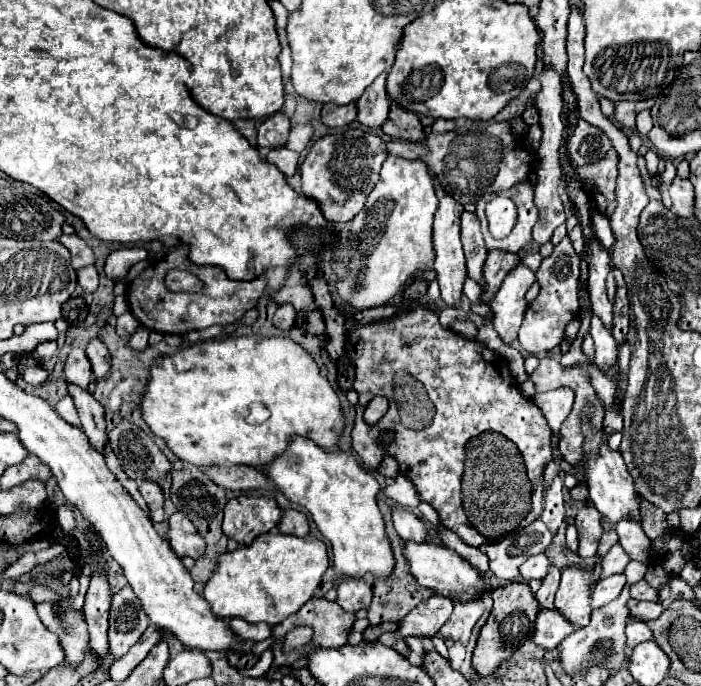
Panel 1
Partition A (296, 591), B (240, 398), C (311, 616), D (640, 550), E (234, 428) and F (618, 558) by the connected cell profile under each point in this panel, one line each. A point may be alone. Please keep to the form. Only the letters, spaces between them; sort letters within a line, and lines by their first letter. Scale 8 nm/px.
A
B E
C
D
F

